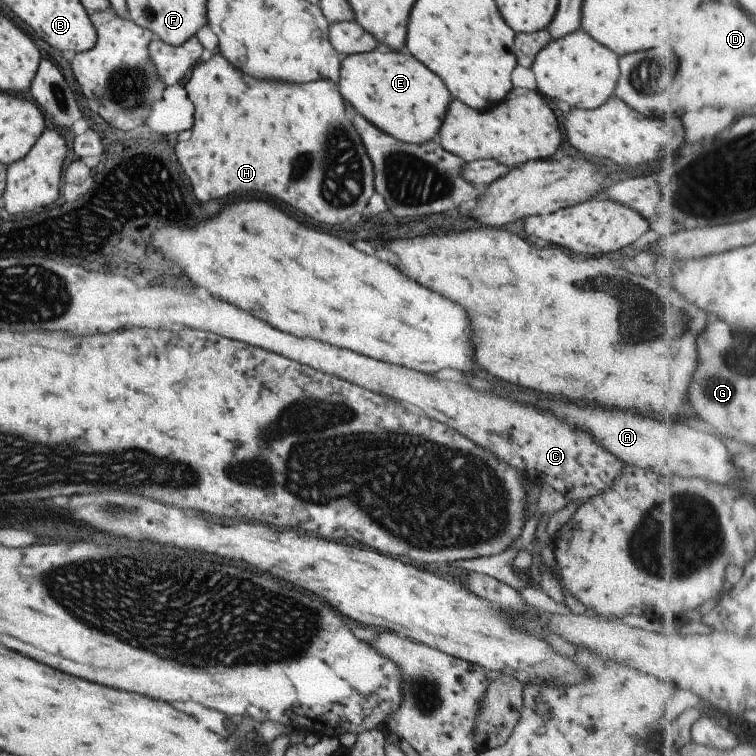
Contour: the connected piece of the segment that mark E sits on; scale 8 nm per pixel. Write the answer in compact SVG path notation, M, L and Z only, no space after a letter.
M370 50L341 57L336 85L343 100L365 120L409 145L420 145L437 137L439 116L445 114L451 100L443 82L403 50Z

